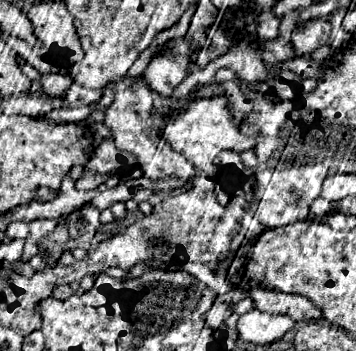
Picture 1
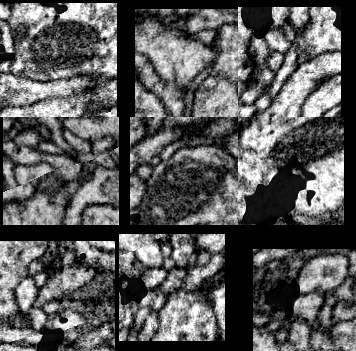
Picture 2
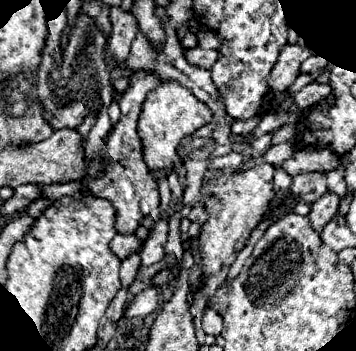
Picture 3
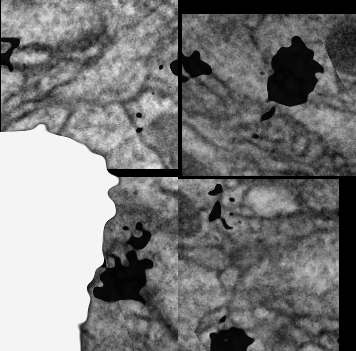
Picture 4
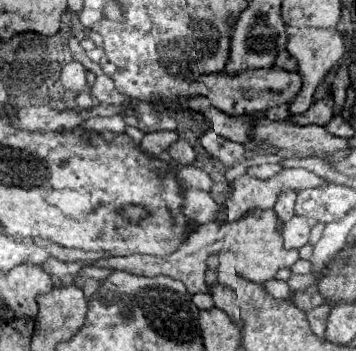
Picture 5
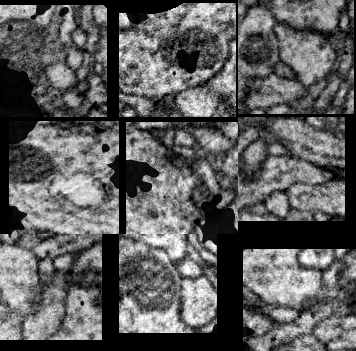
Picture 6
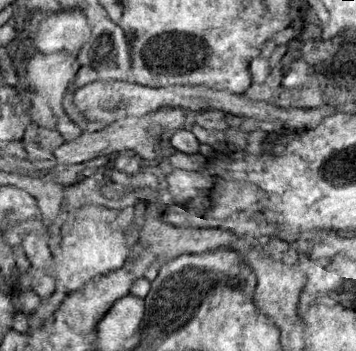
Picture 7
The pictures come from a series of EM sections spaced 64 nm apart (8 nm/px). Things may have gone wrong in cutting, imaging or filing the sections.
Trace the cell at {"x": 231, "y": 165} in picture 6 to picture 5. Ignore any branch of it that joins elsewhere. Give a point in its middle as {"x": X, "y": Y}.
{"x": 232, "y": 154}

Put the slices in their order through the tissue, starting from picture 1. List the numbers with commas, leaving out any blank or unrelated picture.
1, 4, 3, 2, 7, 5, 6

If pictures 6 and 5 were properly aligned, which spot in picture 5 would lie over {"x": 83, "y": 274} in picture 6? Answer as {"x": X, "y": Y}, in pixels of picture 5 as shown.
{"x": 98, "y": 294}

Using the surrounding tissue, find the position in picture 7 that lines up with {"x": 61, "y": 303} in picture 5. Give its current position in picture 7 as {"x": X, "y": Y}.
{"x": 279, "y": 289}

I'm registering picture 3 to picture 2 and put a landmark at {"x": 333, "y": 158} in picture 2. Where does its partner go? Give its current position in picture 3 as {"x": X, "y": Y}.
{"x": 39, "y": 298}

